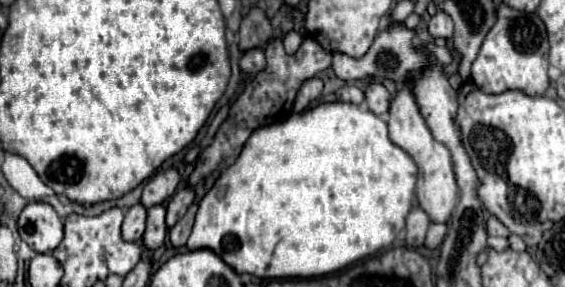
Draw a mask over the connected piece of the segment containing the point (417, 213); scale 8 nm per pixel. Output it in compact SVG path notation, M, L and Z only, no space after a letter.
M416 204L408 216L406 216L406 244L410 248L420 248L424 244L428 226L430 226L430 216Z

